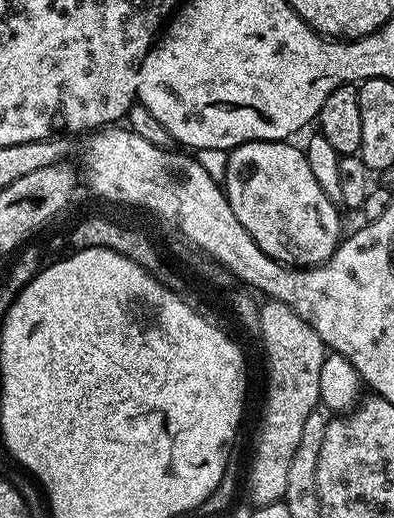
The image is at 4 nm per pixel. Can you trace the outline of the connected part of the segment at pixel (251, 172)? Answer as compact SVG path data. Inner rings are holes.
M259 140L257 143L244 143L233 148L228 152L225 163L225 179L223 178L223 190L229 199L231 209L235 213L235 217L243 225L243 229L247 229L247 233L251 233L251 237L259 245L259 249L263 253L267 253L267 257L271 257L275 261L285 264L287 267L318 267L321 263L328 263L329 259L337 251L337 245L343 238L343 230L341 231L341 219L337 216L339 211L338 204L332 203L327 197L327 193L323 193L323 189L319 189L319 181L315 181L315 177L311 174L311 169L305 160L304 150L300 146L292 147L294 144L289 141L267 141Z

